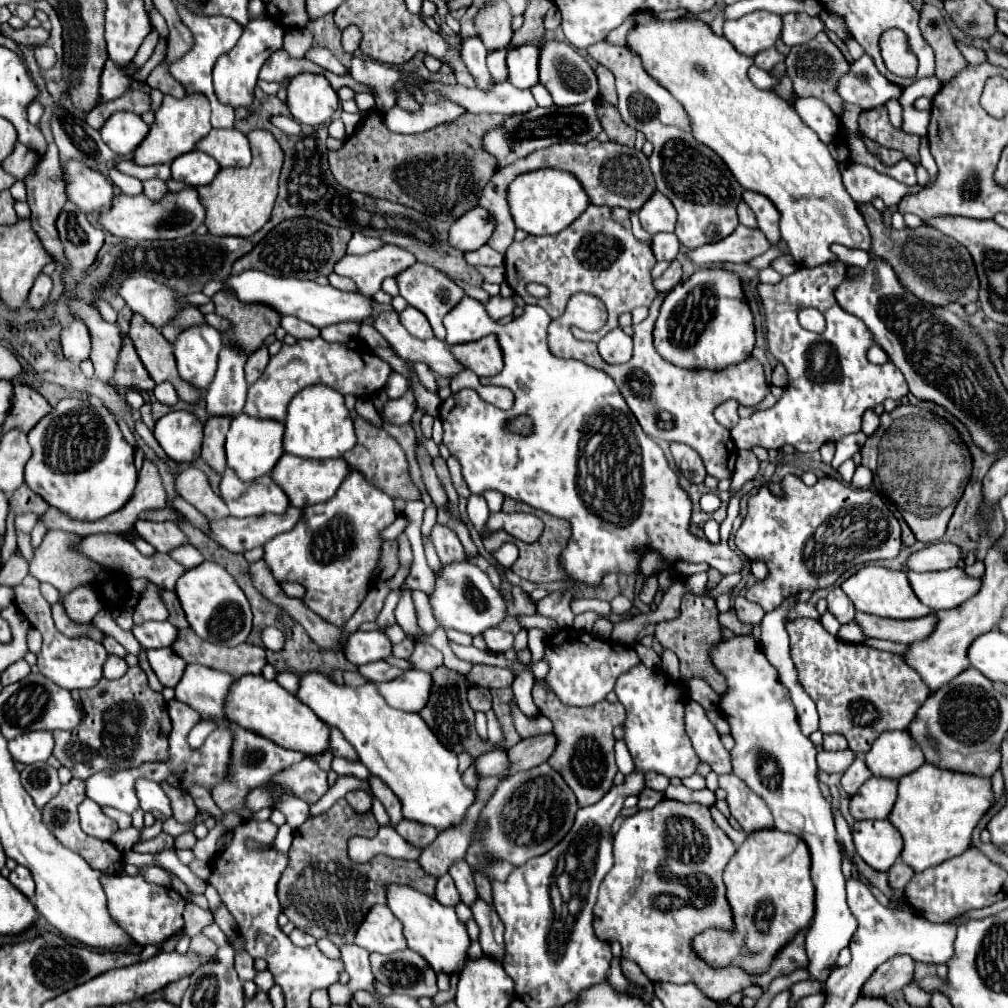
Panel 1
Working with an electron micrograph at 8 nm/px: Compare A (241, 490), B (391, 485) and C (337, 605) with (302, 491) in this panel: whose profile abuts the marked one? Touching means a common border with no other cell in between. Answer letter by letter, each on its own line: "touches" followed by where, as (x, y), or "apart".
A: touches (281, 488)
B: touches (346, 462)
C: touches (332, 496)

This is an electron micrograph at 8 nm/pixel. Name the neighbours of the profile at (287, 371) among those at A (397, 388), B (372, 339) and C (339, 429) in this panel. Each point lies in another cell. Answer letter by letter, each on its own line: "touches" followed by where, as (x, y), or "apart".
A: touches (387, 379)
B: touches (364, 341)
C: touches (308, 386)

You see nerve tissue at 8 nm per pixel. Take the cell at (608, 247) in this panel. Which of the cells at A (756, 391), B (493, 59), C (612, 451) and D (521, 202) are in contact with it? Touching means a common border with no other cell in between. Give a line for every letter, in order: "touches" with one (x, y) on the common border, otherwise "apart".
A: touches (579, 339)
B: apart
C: touches (542, 307)
D: touches (564, 228)

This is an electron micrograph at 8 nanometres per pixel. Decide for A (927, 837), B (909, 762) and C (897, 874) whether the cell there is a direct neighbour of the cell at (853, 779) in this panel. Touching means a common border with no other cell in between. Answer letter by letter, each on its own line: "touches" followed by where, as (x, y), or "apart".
A: apart
B: touches (867, 766)
C: apart

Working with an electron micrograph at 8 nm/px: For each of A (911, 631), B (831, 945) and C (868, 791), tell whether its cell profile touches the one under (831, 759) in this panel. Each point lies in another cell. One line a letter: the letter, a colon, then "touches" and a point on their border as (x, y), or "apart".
A: apart
B: touches (816, 761)
C: apart

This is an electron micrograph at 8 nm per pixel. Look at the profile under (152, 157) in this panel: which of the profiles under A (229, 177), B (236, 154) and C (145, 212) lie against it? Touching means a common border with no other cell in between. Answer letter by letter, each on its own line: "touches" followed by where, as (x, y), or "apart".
A: apart
B: touches (203, 137)
C: apart

